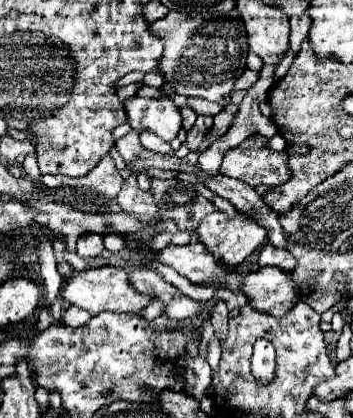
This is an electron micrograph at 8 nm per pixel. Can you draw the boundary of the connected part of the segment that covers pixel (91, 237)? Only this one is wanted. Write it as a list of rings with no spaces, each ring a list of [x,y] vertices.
[[[84,233],[76,241],[76,251],[80,257],[98,257],[104,251],[100,233]]]

